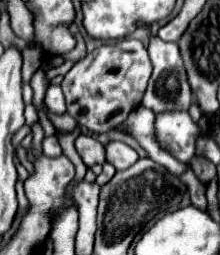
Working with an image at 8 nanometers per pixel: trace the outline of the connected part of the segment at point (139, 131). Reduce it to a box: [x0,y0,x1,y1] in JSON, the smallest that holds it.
[122,107,190,175]

